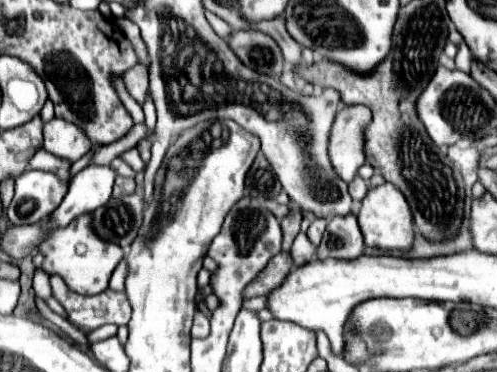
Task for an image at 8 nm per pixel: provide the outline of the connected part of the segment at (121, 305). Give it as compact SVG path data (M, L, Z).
M51 277L51 289L53 297L63 305L67 311L69 321L83 327L85 331L93 331L101 325L113 323L117 327L127 325L131 317L131 305L125 297L125 293L113 293L111 289L95 295L85 297L79 293L73 293L61 277Z

